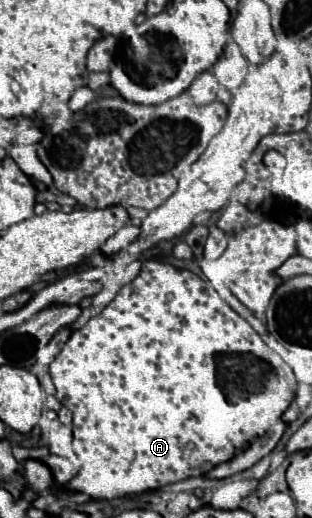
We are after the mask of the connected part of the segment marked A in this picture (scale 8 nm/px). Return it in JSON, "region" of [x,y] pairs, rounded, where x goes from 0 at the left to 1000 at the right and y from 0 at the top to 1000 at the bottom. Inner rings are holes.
{"region":[[[462,504],[449,531],[429,542],[417,542],[410,550],[397,550],[378,562],[378,569],[327,597],[321,608],[295,612],[263,635],[237,639],[224,647],[224,654],[205,662],[186,689],[160,701],[160,728],[179,743],[179,770],[199,782],[212,782],[237,801],[231,863],[237,863],[237,875],[250,878],[250,886],[263,890],[250,917],[212,940],[224,948],[276,952],[295,963],[365,963],[365,959],[397,959],[397,956],[500,944],[513,936],[564,932],[564,929],[583,929],[603,921],[641,921],[641,917],[667,913],[679,902],[692,902],[699,894],[744,886],[763,871],[776,871],[788,863],[788,855],[801,855],[814,844],[859,832],[859,824],[897,809],[897,801],[923,790],[923,782],[942,770],[942,739],[885,736],[891,705],[885,701],[865,705],[865,693],[891,693],[891,689],[878,689],[865,681],[878,681],[878,678],[859,674],[859,666],[808,635],[808,627],[788,616],[776,616],[718,577],[705,577],[705,569],[667,542],[641,539],[615,523],[571,519],[545,508]]]}

